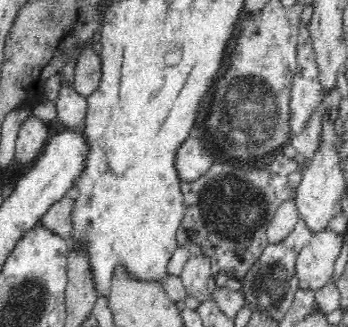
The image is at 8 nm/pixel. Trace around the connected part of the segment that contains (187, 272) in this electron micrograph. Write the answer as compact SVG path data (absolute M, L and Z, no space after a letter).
M204 255L192 256L180 273L186 294L197 298L200 302L210 299L210 293L207 289L210 276L212 276L211 262Z

